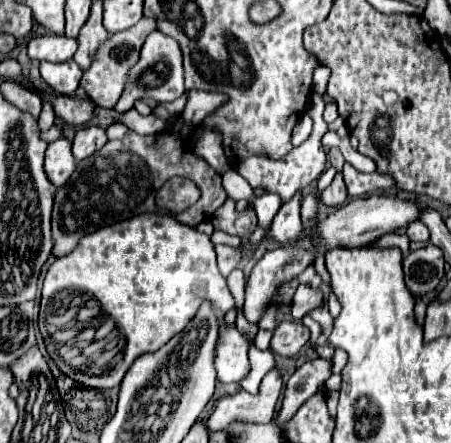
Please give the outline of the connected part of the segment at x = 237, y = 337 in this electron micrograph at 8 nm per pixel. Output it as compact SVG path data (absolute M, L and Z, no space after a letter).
M222 317L214 367L218 373L218 381L222 383L238 383L250 371L248 341L234 325L226 325Z

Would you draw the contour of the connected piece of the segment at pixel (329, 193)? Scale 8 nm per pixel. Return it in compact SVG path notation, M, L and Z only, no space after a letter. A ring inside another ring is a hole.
M336 173L334 181L320 193L320 201L324 205L338 207L338 205L344 205L346 199L348 199L348 193L346 193L346 185L344 185L344 179L342 179L342 173Z

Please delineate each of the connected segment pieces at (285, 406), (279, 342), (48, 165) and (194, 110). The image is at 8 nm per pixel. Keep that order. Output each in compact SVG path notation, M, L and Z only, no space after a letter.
M316 359L296 369L296 373L290 377L286 391L284 391L284 401L282 401L282 409L278 415L278 423L290 421L290 417L298 411L298 407L306 399L310 399L318 391L320 385L326 383L326 379L330 377L330 365L332 363L328 359Z
M284 321L274 329L270 349L276 355L292 357L308 343L308 327L302 321Z
M64 137L52 141L46 149L46 159L44 159L44 171L50 179L50 183L54 187L60 187L64 185L70 175L74 173L74 167L76 167L76 159L74 155L70 153L72 149L72 143Z
M190 91L188 103L182 113L184 123L200 125L208 113L214 113L222 103L226 101L224 93L212 93L212 91Z

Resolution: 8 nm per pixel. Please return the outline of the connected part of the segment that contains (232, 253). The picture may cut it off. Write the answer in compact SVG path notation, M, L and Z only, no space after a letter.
M216 245L216 255L218 255L218 267L224 275L228 275L238 263L240 263L240 249L228 247L228 245Z

